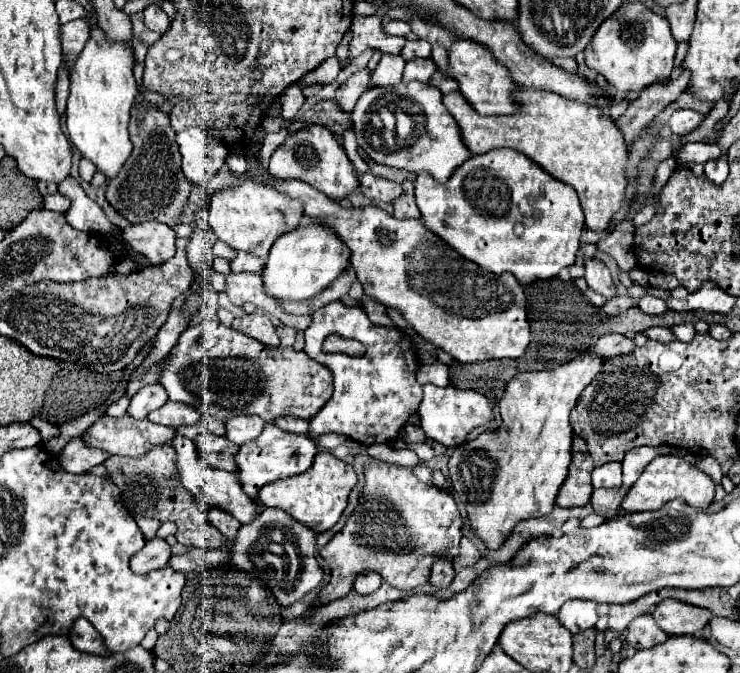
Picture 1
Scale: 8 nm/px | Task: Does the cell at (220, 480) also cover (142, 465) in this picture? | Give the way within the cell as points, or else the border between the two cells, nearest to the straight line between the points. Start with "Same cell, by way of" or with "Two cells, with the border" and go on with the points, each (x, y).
Two cells, with the border (168, 444), (175, 449), (175, 464), (183, 486), (199, 502), (203, 502), (207, 506), (215, 506), (215, 508)

